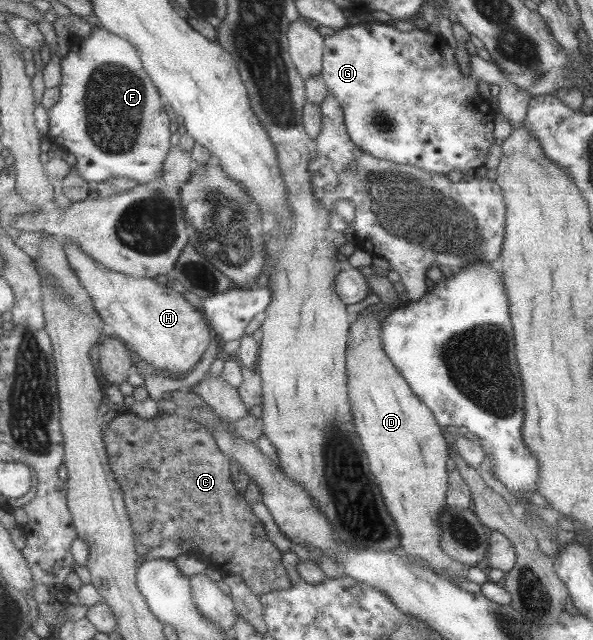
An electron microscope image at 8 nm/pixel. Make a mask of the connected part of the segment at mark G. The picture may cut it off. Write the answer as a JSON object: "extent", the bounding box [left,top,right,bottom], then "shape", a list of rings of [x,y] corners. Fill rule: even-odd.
{"extent":[323,19,531,176],"shape":[[[371,19],[336,31],[326,38],[326,42],[323,78],[330,94],[344,108],[345,124],[351,139],[361,151],[372,157],[443,176],[451,170],[465,173],[469,168],[484,166],[487,149],[497,143],[492,134],[495,112],[492,104],[479,95],[477,82],[497,84],[500,113],[508,119],[511,128],[523,125],[531,94],[511,84],[492,60],[485,61],[476,54],[469,56],[471,72],[465,76],[457,67],[454,50],[441,35],[432,34],[427,29],[401,32],[391,25]]]}

